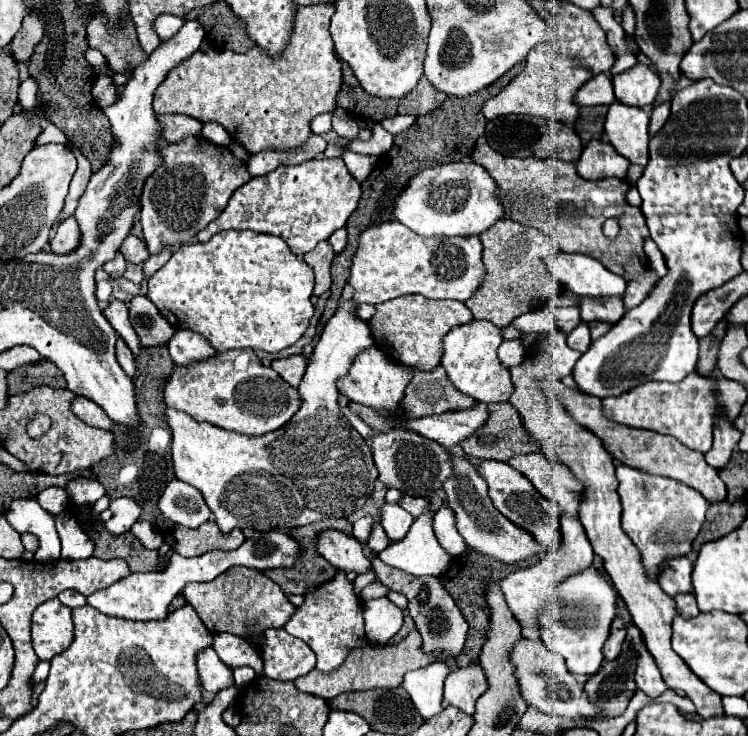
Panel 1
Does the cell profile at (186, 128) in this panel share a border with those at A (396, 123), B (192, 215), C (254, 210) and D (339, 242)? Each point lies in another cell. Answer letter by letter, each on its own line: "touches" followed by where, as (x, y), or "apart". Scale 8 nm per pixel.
A: apart
B: touches (182, 140)
C: apart
D: apart

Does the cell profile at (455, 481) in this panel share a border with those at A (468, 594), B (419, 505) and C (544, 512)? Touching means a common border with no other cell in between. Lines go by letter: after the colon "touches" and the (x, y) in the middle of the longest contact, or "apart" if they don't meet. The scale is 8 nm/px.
A: touches (488, 556)
B: apart
C: touches (506, 516)

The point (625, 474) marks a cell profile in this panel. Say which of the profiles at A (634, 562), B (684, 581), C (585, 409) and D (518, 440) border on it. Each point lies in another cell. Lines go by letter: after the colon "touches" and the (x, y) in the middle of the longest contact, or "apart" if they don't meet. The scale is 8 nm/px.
A: touches (626, 533)
B: touches (666, 561)
C: touches (668, 478)
D: apart

